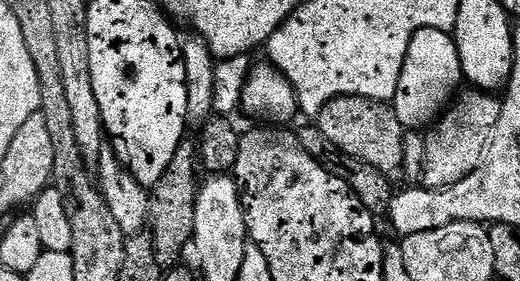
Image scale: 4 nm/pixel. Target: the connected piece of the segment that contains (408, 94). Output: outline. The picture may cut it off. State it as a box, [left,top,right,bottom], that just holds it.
[393,28,463,130]

